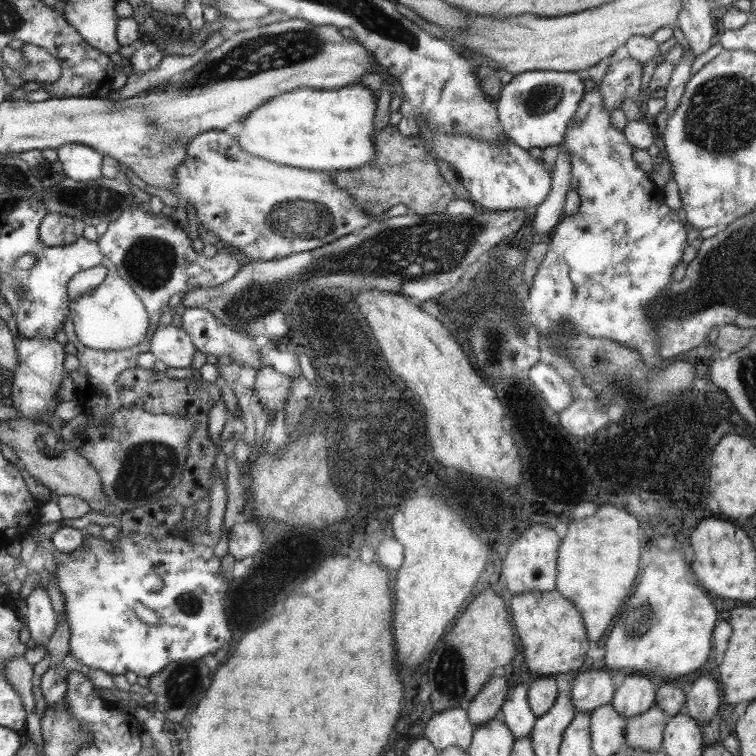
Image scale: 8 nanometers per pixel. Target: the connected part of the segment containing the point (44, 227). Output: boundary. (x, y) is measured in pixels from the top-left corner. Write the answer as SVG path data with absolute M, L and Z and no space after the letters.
M47 213L38 225L38 240L45 246L71 244L82 236L85 224L74 217Z

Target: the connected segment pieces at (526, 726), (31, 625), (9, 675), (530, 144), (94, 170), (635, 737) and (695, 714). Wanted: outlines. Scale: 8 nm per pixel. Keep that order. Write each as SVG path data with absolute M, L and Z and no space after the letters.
M518 685L508 692L502 709L498 712L499 719L506 724L514 736L514 740L525 739L533 730L537 717L531 712L526 698L526 686Z
M37 583L33 591L24 597L24 600L27 607L26 625L29 638L33 639L35 646L40 645L45 649L57 622L45 587Z
M22 656L17 658L7 658L3 662L4 670L6 670L6 680L12 685L15 692L21 698L23 709L26 714L34 712L34 699L31 688L35 681L32 667Z
M527 71L513 75L508 83L502 86L501 94L495 101L495 110L498 113L499 125L502 126L505 135L515 143L515 145L537 152L545 146L559 146L566 136L566 127L574 118L578 110L579 100L583 96L583 82L575 71L555 72L555 71Z
M62 144L57 148L57 160L61 162L66 178L84 181L101 177L102 154L91 147L81 144Z
M653 706L643 714L626 719L624 728L625 744L633 750L657 752L662 747L662 733L671 717L661 708Z
M699 676L686 689L686 700L680 713L693 718L699 726L706 725L721 708L719 688L711 676Z

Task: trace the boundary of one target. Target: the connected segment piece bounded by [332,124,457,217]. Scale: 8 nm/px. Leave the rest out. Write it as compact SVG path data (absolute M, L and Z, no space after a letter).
M386 125L375 132L375 159L358 169L332 172L337 189L342 189L358 208L371 217L403 204L409 212L421 215L439 214L457 199L445 180L439 176L435 160L425 150L419 136L401 135L396 125Z

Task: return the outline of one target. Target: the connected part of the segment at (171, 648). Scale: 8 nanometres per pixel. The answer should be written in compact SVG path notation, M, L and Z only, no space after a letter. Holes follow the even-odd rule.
M117 532L113 540L106 541L105 539L95 538L88 536L86 540L83 540L86 546L79 546L77 550L71 553L60 553L59 551L53 551L53 562L55 562L55 584L59 588L65 602L64 610L65 616L67 616L67 626L69 626L69 638L68 638L68 653L75 658L79 664L83 664L89 670L101 670L110 675L125 674L127 672L133 672L137 677L149 677L159 673L166 664L169 662L177 662L177 660L197 660L201 656L207 656L207 654L213 654L215 650L219 648L227 648L229 644L229 628L227 628L225 614L223 614L223 594L228 589L229 580L223 576L219 576L219 557L213 554L212 546L208 542L200 542L196 545L191 545L185 539L180 539L178 536L173 536L171 533L161 538L161 540L153 540L151 536L141 536L141 534L127 534L123 536L121 532ZM149 576L161 576L163 585L159 592L148 592L150 586ZM132 604L143 604L145 608L157 612L159 616L159 623L157 625L147 626L143 621L139 620L139 617L135 615L135 612L131 610Z

